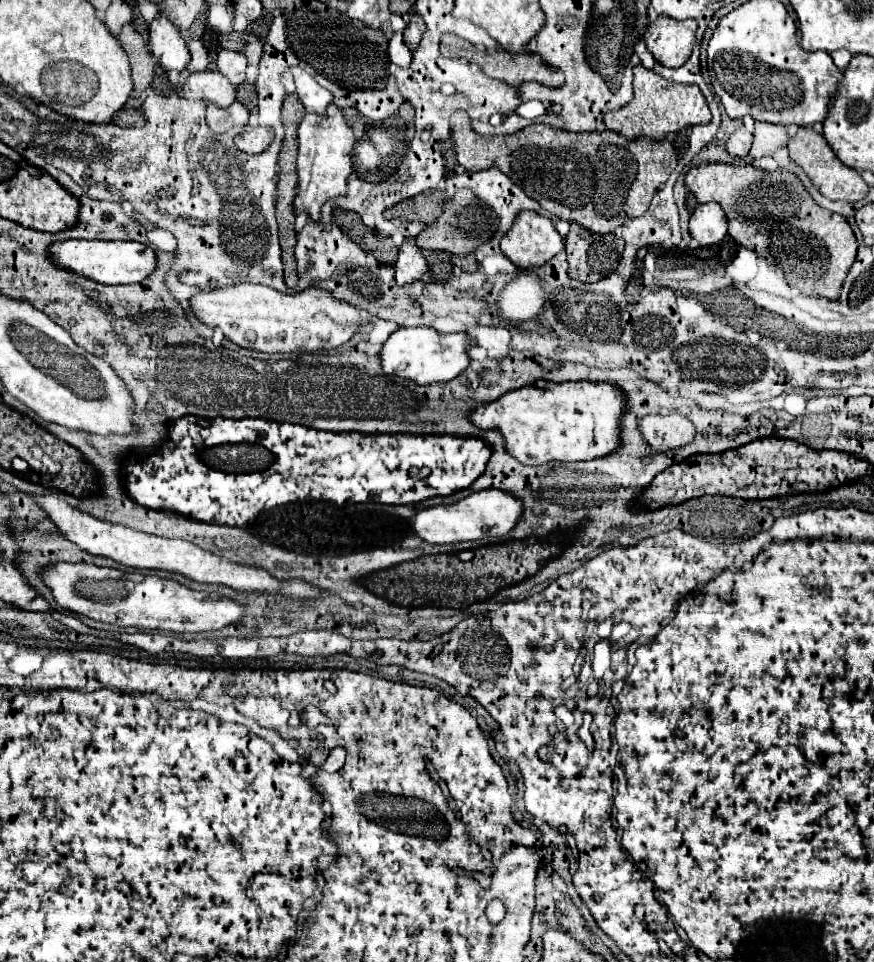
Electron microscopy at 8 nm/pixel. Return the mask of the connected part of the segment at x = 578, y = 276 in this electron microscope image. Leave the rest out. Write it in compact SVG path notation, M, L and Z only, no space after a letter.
M572 222L570 224L570 232L566 234L566 252L568 252L568 264L570 264L570 272L568 276L574 280L582 280L582 282L598 282L602 278L606 278L608 274L612 274L618 268L622 250L624 250L624 240L618 236L598 236L594 232L590 232L588 228Z

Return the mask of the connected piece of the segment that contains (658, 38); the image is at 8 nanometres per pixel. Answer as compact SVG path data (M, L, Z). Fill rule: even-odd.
M658 16L646 30L644 42L652 56L668 66L678 68L682 66L694 48L696 42L696 20L674 20L670 16Z

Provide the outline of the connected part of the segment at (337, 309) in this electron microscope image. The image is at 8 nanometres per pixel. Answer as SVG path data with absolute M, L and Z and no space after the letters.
M232 284L226 288L214 288L210 292L202 292L202 294L194 296L190 300L190 306L204 324L208 324L212 328L220 326L224 336L228 336L238 346L260 350L260 352L270 352L270 354L298 352L298 350L308 350L308 352L332 350L332 348L346 344L352 338L352 334L358 330L360 324L366 324L372 320L372 316L368 316L368 320L364 320L364 316L358 308L332 298L326 290L320 290L320 288L306 288L296 294L286 294L286 292L278 292L278 290L262 286L262 284Z

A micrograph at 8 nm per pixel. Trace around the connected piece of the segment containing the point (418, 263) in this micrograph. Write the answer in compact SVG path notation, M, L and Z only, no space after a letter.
M404 240L402 242L394 268L396 268L396 282L398 284L414 282L422 276L422 272L428 270L426 258L424 258L422 250L416 246L414 240Z

